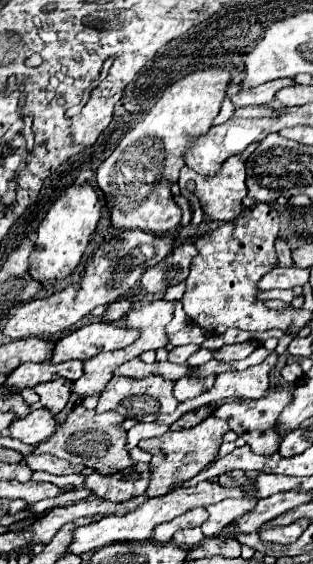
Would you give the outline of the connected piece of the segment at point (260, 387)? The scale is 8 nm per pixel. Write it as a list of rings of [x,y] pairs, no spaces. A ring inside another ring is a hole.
[[[272,351],[260,365],[248,367],[246,371],[230,371],[230,373],[216,375],[214,387],[210,391],[202,393],[200,397],[196,397],[192,401],[180,403],[174,413],[158,415],[156,423],[172,425],[184,413],[194,411],[202,405],[214,405],[222,399],[238,399],[238,397],[240,399],[260,399],[260,397],[264,397],[270,387],[270,371],[274,369],[276,361],[278,361],[278,353]]]

